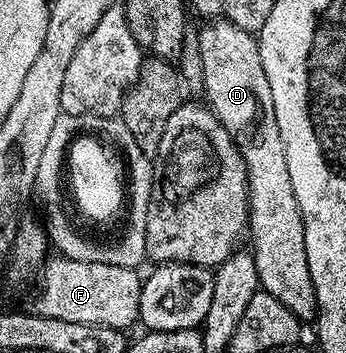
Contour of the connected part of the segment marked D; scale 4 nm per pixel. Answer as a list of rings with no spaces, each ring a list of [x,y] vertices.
[[[223,18],[205,24],[208,25],[201,30],[200,37],[194,40],[201,52],[203,99],[218,122],[226,126],[242,154],[242,162],[246,162],[247,235],[250,240],[252,236],[250,253],[257,268],[259,287],[278,298],[278,302],[301,322],[315,321],[316,291],[314,278],[310,278],[310,262],[306,262],[306,230],[298,198],[294,198],[294,186],[290,186],[290,170],[286,166],[282,134],[274,112],[274,94],[270,94],[266,70],[262,70],[260,41],[253,33]]]

